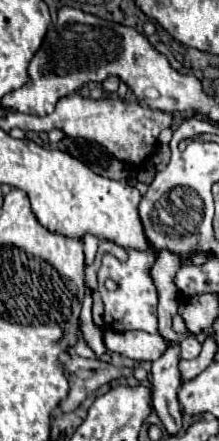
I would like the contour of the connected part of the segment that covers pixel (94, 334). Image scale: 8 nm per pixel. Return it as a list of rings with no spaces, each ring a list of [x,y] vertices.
[[[87,293],[85,301],[83,301],[83,311],[81,311],[81,327],[83,327],[83,337],[87,341],[87,345],[97,353],[97,357],[101,357],[107,349],[103,345],[103,329],[97,327],[93,323],[91,317],[91,295]]]

